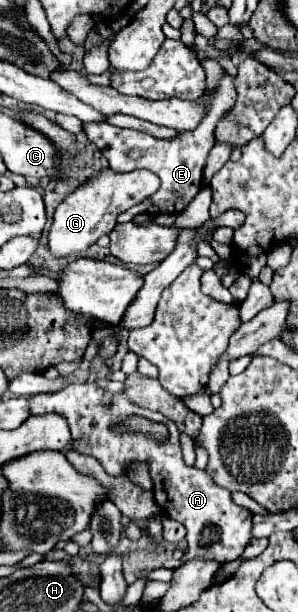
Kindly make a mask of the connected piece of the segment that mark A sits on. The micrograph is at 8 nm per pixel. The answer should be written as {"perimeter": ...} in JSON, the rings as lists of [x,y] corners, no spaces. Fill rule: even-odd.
{"perimeter":[[[92,383],[70,385],[56,393],[34,395],[30,397],[30,415],[44,415],[44,413],[58,413],[68,421],[72,433],[72,447],[84,455],[96,457],[106,473],[110,475],[124,475],[124,465],[130,459],[146,461],[150,465],[150,475],[154,481],[154,497],[162,511],[166,511],[172,519],[180,521],[188,535],[188,549],[181,558],[182,563],[202,559],[202,561],[218,561],[221,565],[238,559],[251,541],[253,514],[246,508],[236,505],[230,497],[230,491],[218,487],[206,471],[196,467],[188,467],[182,461],[180,441],[178,441],[178,427],[166,419],[162,413],[142,409],[130,403],[122,393],[114,397],[112,407],[104,407],[100,403],[104,391]],[[128,417],[144,417],[148,421],[156,421],[168,427],[168,437],[164,441],[154,439],[140,431],[126,431],[116,433],[112,427]]]}

